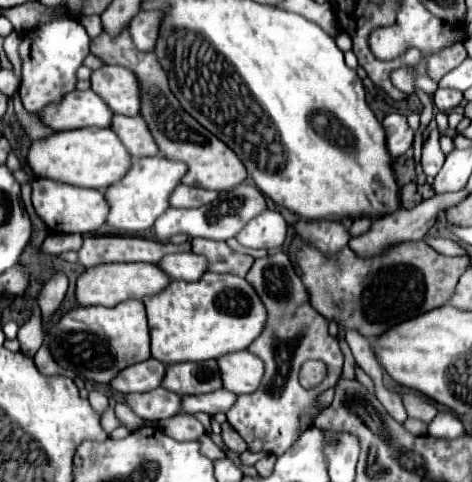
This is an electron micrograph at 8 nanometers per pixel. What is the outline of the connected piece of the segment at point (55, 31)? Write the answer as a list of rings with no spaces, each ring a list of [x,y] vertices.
[[[55,19],[51,23],[39,25],[23,37],[19,47],[23,59],[23,81],[19,93],[27,111],[37,113],[51,101],[59,101],[65,93],[75,89],[75,71],[89,55],[89,41],[89,35],[75,19]]]

